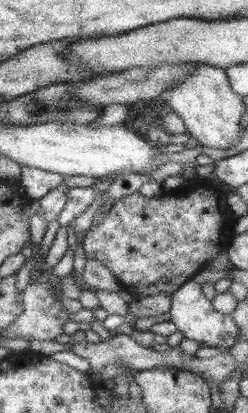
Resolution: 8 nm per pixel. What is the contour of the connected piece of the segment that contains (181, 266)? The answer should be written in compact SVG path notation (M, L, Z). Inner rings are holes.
M195 178L182 191L168 192L160 197L146 197L139 192L119 199L105 215L102 223L92 227L84 237L83 247L88 257L100 260L117 278L120 287L138 302L155 296L171 296L210 261L225 251L230 242L230 223L226 201L220 187L208 179Z

